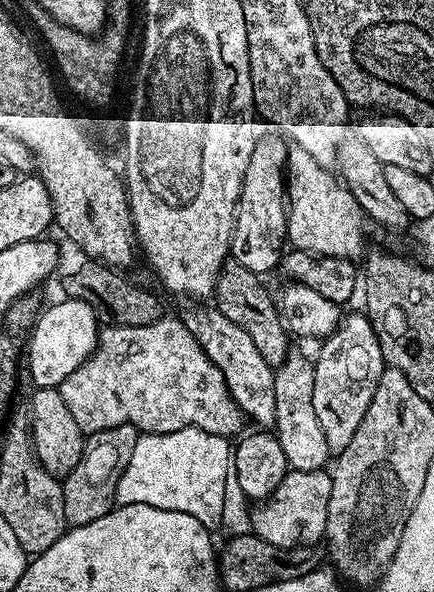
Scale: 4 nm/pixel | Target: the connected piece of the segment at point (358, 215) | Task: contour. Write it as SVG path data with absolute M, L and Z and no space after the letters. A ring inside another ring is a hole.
M292 142L287 145L286 165L286 234L289 245L297 251L316 253L317 256L357 261L368 248L368 217L349 188L329 169L320 166L316 158L299 144Z

